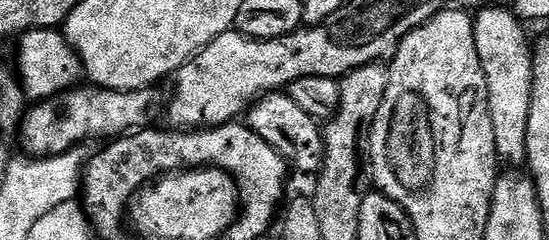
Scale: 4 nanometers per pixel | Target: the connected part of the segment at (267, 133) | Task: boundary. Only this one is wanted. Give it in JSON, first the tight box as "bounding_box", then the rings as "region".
{"bounding_box":[246,92,324,175],"region":[[[273,92],[253,102],[246,111],[246,125],[270,148],[277,150],[293,171],[300,174],[319,175],[324,166],[324,132],[321,123],[298,108],[294,100],[284,92]]]}

